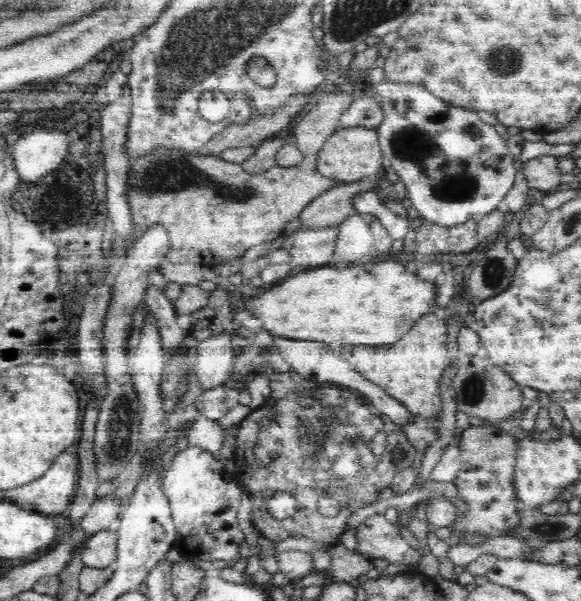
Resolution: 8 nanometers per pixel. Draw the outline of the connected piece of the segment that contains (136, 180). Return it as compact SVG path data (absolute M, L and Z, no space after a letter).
M361 82L359 92L354 94L339 84L307 108L306 115L292 131L304 159L290 169L277 166L262 175L251 175L242 165L227 163L220 157L168 148L156 148L136 158L130 165L126 193L134 222L133 241L140 239L150 227L165 227L170 241L166 260L212 269L242 258L254 246L285 235L284 227L288 222L298 218L316 197L341 184L321 175L317 159L329 137L339 130L341 115L354 97L367 88L366 82Z

